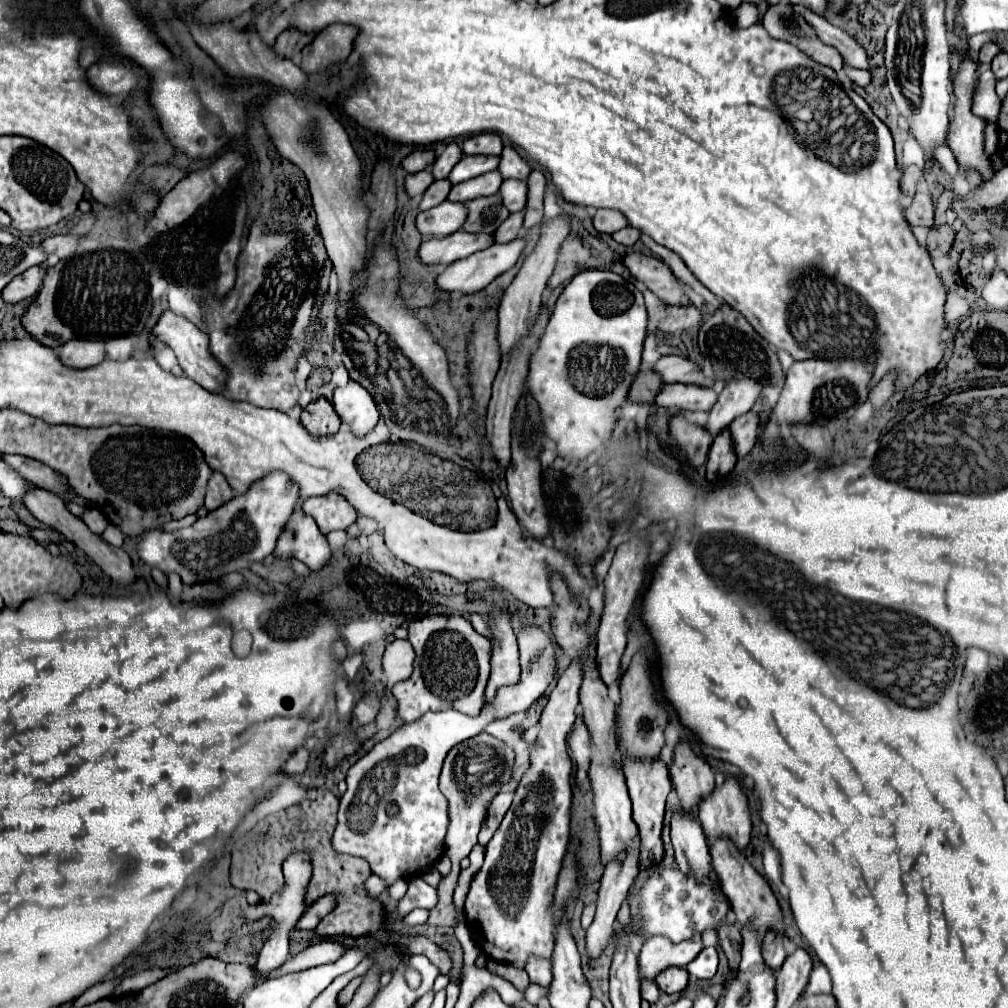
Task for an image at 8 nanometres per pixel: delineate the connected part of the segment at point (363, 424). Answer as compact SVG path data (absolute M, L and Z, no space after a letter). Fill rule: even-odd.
M352 380L344 388L334 390L332 404L342 420L352 422L352 432L358 436L370 432L380 416L370 392Z

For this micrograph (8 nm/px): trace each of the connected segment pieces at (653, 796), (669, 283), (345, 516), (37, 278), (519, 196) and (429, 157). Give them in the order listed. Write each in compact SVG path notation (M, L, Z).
M622 756L622 770L626 776L630 800L634 806L634 822L640 828L640 838L642 838L642 868L648 868L654 862L662 860L664 848L662 848L662 820L664 820L664 806L666 806L666 796L672 790L672 782L668 776L668 766L664 760L658 758L634 758L634 756Z
M628 250L622 262L636 280L640 280L650 292L654 292L666 304L688 304L690 302L682 286L676 282L674 274L662 260L654 256L646 256L636 250Z
M338 492L306 498L302 510L316 520L322 534L328 534L332 530L346 530L358 518L354 506Z
M34 266L34 268L28 268L22 276L14 278L4 290L2 290L2 298L6 302L20 302L24 298L32 298L38 294L40 286L42 286L42 280L44 280L44 270L40 266Z
M504 180L498 194L502 196L502 202L510 214L520 212L526 204L526 182L524 180Z
M414 150L410 156L406 156L402 160L402 168L408 172L408 174L414 174L414 172L420 172L420 170L426 170L432 162L434 162L434 150Z

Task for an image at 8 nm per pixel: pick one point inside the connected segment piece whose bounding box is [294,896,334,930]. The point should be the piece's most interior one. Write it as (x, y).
(313, 914)

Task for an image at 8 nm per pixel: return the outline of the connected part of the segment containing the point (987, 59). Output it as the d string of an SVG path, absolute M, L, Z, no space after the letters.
M986 44L986 46L980 50L980 56L978 56L980 64L990 64L992 58L994 58L998 52L1000 52L1000 46L998 46L998 44Z

